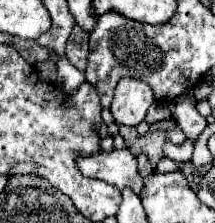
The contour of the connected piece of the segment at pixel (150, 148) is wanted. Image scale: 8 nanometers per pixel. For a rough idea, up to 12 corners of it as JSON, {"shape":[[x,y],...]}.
{"shape":[[121,126],[127,150],[145,154],[153,166],[163,158],[165,130],[139,136],[137,128]]}

